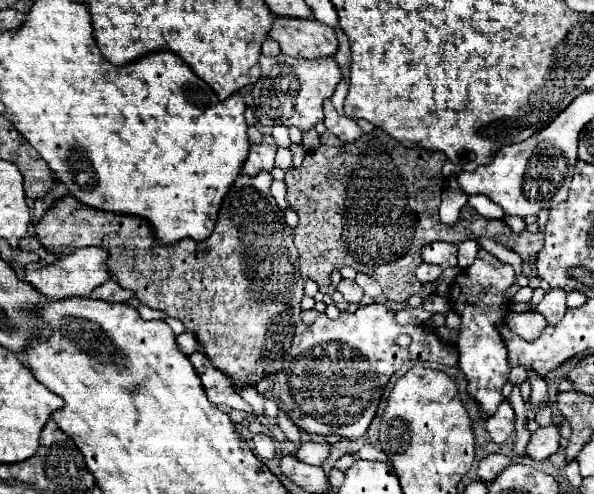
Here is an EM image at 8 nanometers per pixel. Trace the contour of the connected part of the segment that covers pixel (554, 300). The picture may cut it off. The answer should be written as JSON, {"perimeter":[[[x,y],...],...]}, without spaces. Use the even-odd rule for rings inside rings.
{"perimeter":[[[550,289],[544,295],[544,299],[538,303],[536,311],[540,311],[544,315],[549,325],[558,323],[566,313],[566,293],[564,293],[564,289]]]}

